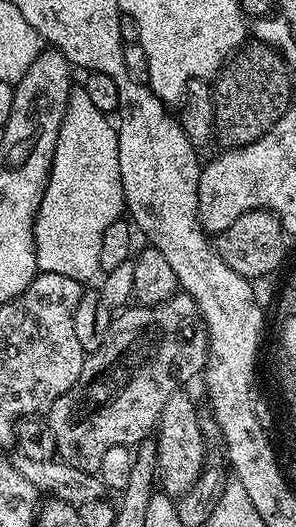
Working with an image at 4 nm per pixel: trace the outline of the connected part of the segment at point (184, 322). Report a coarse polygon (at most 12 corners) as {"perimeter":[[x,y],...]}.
{"perimeter":[[189,295],[129,305],[47,412],[59,459],[153,435],[205,370]]}

